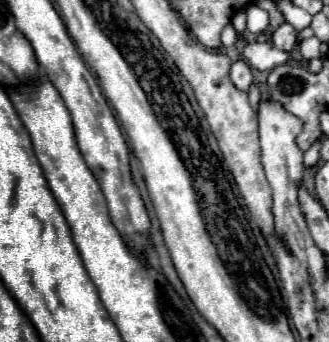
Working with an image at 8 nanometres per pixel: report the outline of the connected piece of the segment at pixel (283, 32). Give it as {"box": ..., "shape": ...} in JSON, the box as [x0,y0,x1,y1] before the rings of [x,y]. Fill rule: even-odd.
{"box":[272,22,296,52],"shape":[[[284,22],[278,30],[274,30],[272,34],[272,44],[282,50],[282,52],[290,52],[296,46],[296,28],[288,22]]]}

